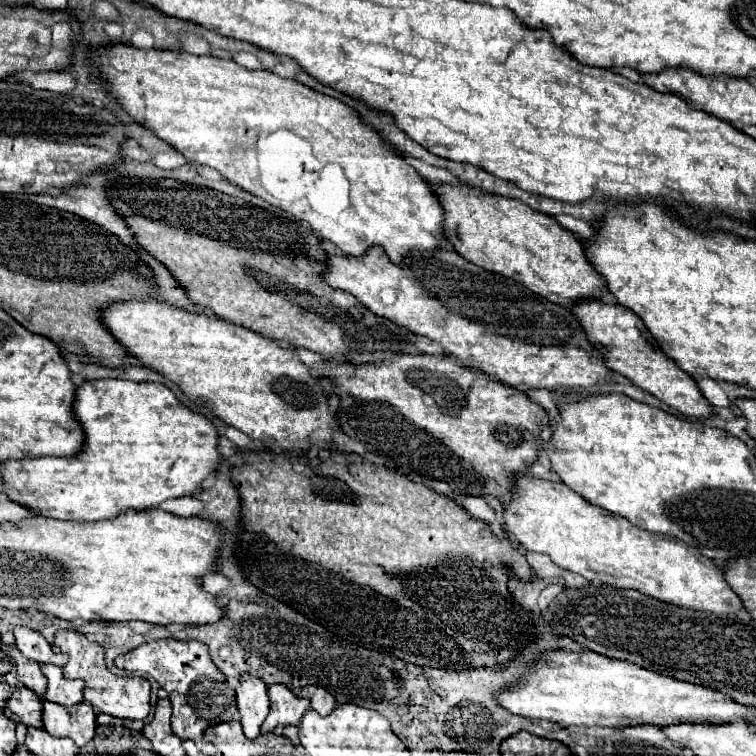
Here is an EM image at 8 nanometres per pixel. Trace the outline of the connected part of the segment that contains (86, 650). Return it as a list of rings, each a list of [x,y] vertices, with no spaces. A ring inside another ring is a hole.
[[[58,631],[54,645],[68,655],[68,663],[64,667],[66,679],[82,679],[84,685],[84,701],[88,701],[98,713],[112,715],[116,719],[146,719],[150,713],[150,683],[142,677],[112,675],[104,665],[104,649],[90,641],[86,635],[78,631]]]

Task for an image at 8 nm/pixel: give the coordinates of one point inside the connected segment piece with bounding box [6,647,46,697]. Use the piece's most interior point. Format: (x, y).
(28, 671)

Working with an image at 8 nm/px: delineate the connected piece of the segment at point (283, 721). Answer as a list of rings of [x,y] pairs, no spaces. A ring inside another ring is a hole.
[[[270,685],[268,687],[270,697],[270,713],[262,723],[262,733],[286,727],[286,725],[298,725],[304,717],[304,713],[310,709],[310,701],[296,697],[288,687],[284,685]]]

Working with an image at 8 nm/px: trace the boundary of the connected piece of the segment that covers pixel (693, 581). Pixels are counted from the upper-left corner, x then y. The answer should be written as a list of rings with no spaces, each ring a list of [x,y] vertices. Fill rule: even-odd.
[[[520,473],[514,479],[512,495],[502,501],[502,507],[504,507],[506,531],[512,533],[526,551],[546,553],[558,567],[578,573],[590,581],[594,581],[598,577],[600,583],[610,583],[620,589],[636,589],[644,595],[656,597],[660,601],[668,601],[668,603],[674,603],[674,605],[680,605],[686,609],[694,609],[694,611],[712,611],[712,613],[720,613],[720,615],[722,613],[734,615],[738,609],[742,609],[740,599],[724,581],[720,567],[714,565],[712,559],[700,555],[698,549],[694,549],[692,545],[686,545],[680,539],[648,533],[648,531],[632,525],[624,517],[598,513],[598,507],[592,507],[590,503],[586,503],[580,495],[576,495],[572,489],[568,489],[562,483],[544,481],[544,479],[536,479],[536,477],[528,475],[528,473]]]

